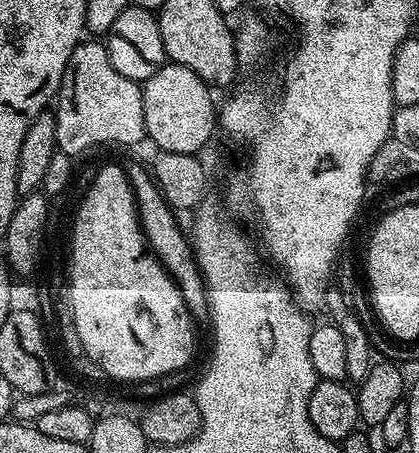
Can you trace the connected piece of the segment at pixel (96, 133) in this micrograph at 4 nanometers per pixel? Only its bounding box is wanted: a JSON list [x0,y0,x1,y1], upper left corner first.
[57,40,147,155]

